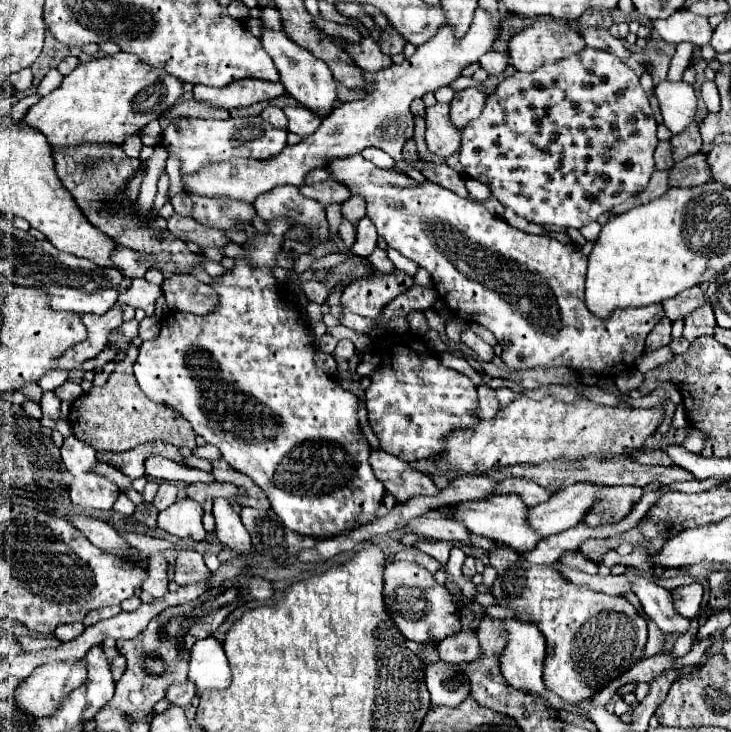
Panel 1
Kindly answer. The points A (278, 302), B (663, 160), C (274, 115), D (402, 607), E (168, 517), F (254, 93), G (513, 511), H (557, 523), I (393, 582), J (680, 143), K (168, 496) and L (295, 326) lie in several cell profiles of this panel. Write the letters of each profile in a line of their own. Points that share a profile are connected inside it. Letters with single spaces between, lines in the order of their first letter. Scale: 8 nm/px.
A L
B
C
D I
E
F
G
H
J
K

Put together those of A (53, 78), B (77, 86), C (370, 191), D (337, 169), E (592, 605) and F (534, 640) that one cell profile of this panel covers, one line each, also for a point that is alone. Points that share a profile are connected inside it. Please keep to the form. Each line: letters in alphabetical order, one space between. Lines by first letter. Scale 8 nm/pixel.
A
B
C D
E
F

